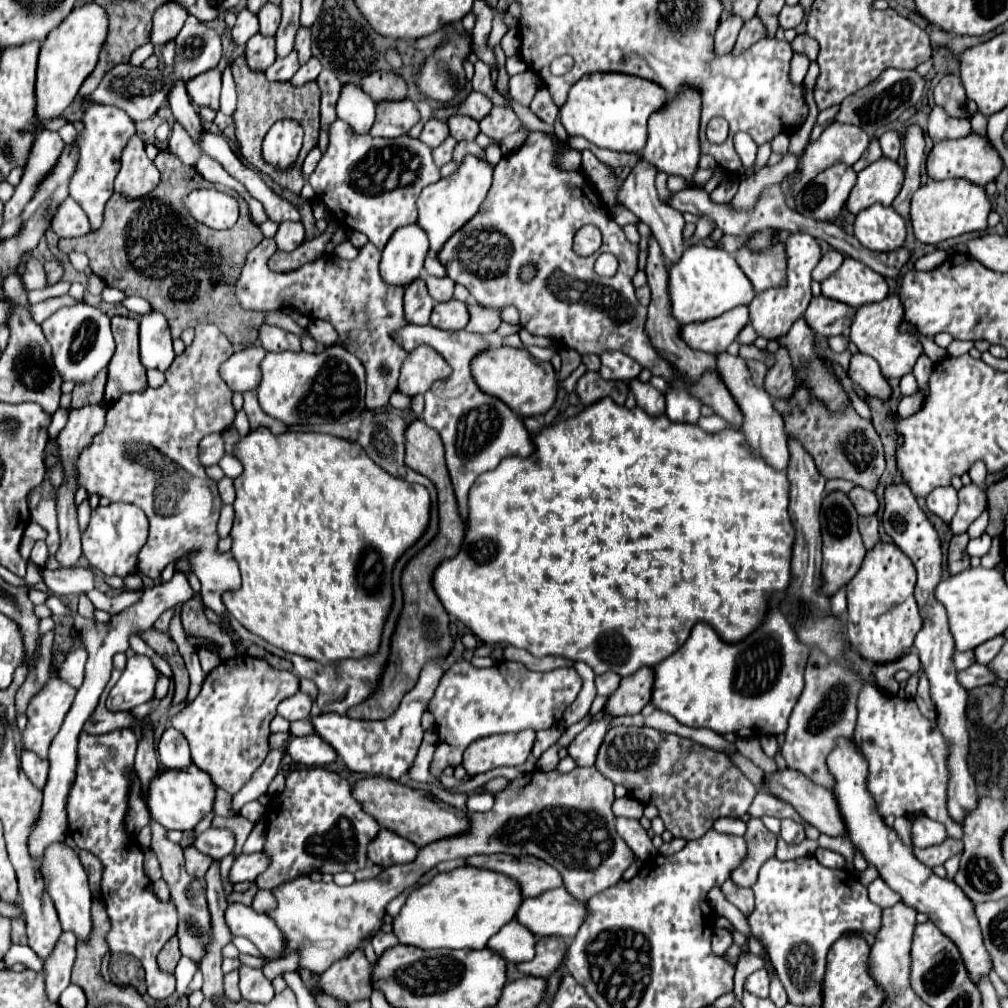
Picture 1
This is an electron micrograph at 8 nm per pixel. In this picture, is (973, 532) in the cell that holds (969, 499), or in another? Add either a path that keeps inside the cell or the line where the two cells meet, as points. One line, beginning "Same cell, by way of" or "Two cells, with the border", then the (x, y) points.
Two cells, with the border (966, 533), (970, 525), (987, 508)

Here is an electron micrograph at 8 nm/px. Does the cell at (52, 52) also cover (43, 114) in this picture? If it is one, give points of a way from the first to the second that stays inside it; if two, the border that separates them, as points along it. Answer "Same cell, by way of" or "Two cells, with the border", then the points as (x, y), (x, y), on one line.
Same cell, by way of (53, 84)

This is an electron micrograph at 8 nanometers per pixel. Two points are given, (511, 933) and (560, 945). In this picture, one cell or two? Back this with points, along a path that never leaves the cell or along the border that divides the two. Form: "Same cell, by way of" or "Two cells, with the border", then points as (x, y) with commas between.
Two cells, with the border (517, 964), (534, 959), (534, 956), (536, 955), (536, 942), (538, 941), (538, 937)

